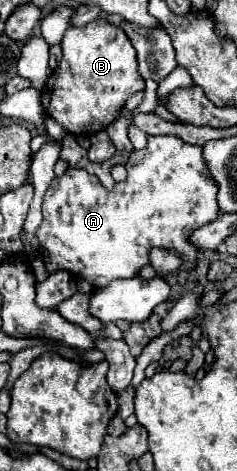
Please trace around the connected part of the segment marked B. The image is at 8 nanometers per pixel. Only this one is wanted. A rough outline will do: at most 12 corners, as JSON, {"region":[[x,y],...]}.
{"region":[[120,26],[68,28],[42,106],[90,138],[144,88]]}

